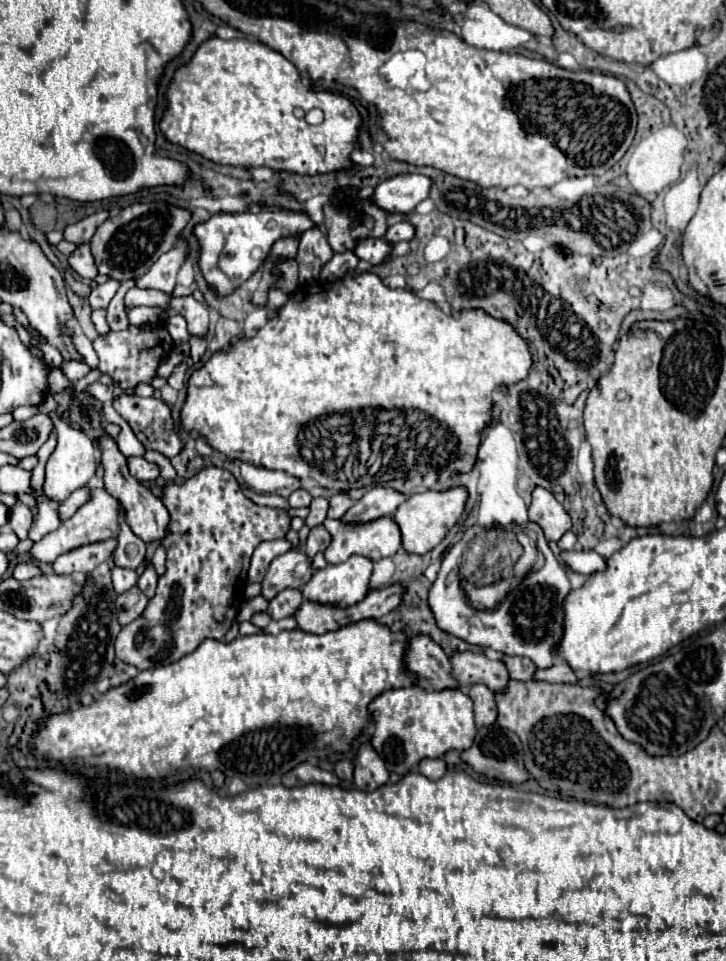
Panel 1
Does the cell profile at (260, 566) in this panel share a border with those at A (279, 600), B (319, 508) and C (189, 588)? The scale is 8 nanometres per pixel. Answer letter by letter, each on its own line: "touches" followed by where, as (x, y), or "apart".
A: apart
B: apart
C: touches (254, 551)

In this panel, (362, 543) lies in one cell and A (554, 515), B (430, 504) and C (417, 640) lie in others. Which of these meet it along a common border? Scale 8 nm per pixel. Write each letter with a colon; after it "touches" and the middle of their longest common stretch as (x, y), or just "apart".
A: apart
B: touches (398, 528)
C: apart

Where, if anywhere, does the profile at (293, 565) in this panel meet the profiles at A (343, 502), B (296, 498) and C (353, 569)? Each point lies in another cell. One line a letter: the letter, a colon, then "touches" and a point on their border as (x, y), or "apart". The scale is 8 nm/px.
A: apart
B: apart
C: touches (307, 580)

